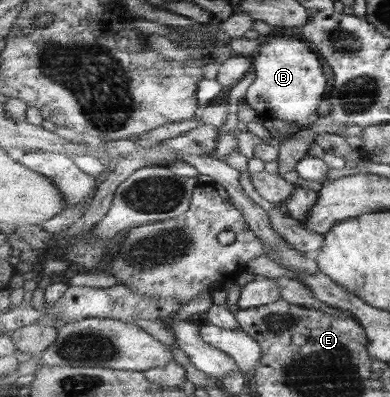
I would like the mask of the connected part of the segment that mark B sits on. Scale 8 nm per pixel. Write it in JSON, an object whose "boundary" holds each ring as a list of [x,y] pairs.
{"boundary":[[[278,30],[270,34],[252,57],[255,79],[248,87],[245,95],[246,103],[258,113],[260,119],[280,119],[292,126],[292,122],[300,126],[314,124],[318,120],[316,111],[320,104],[320,96],[326,94],[328,78],[322,70],[318,54],[310,52],[308,42],[295,37],[288,31]]]}

